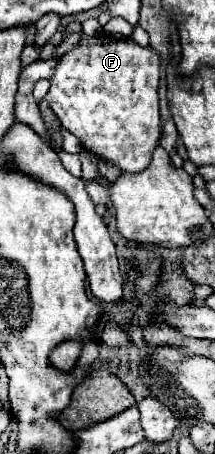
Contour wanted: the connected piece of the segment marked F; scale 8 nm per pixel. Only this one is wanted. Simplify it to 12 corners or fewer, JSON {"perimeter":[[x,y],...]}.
{"perimeter":[[80,35],[46,93],[60,123],[122,173],[160,141],[160,57]]}

